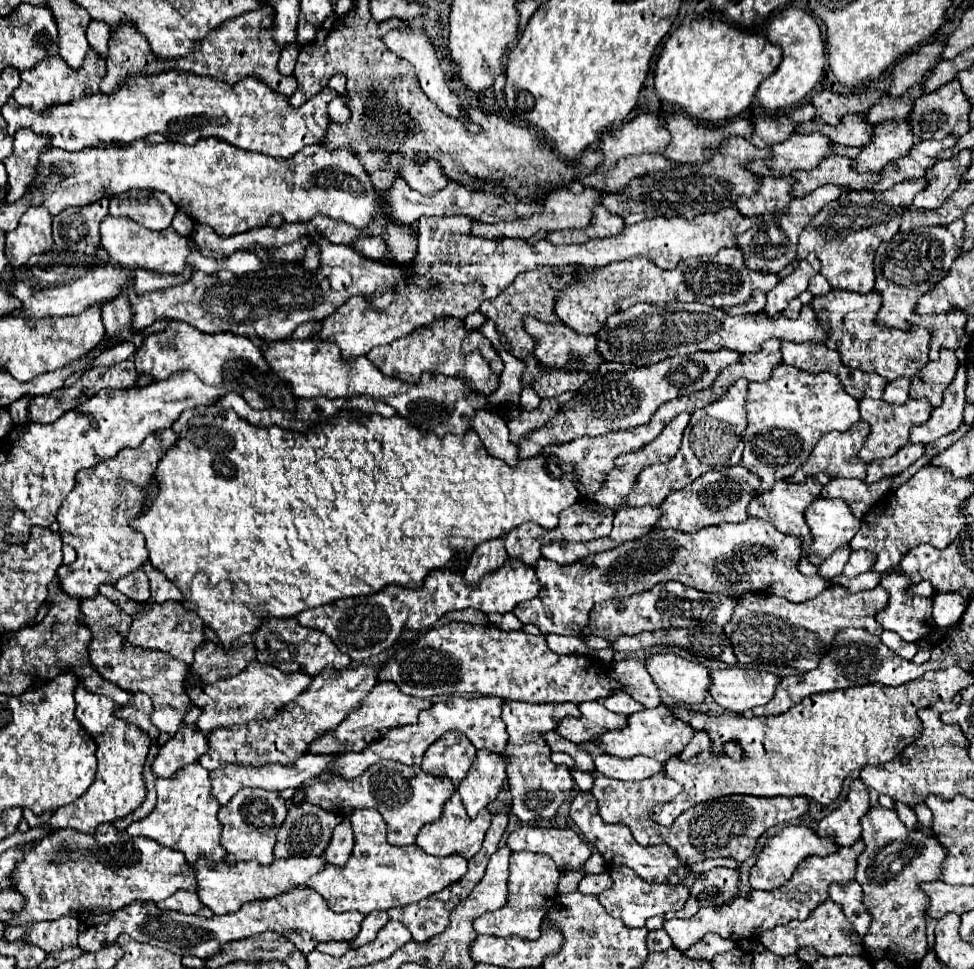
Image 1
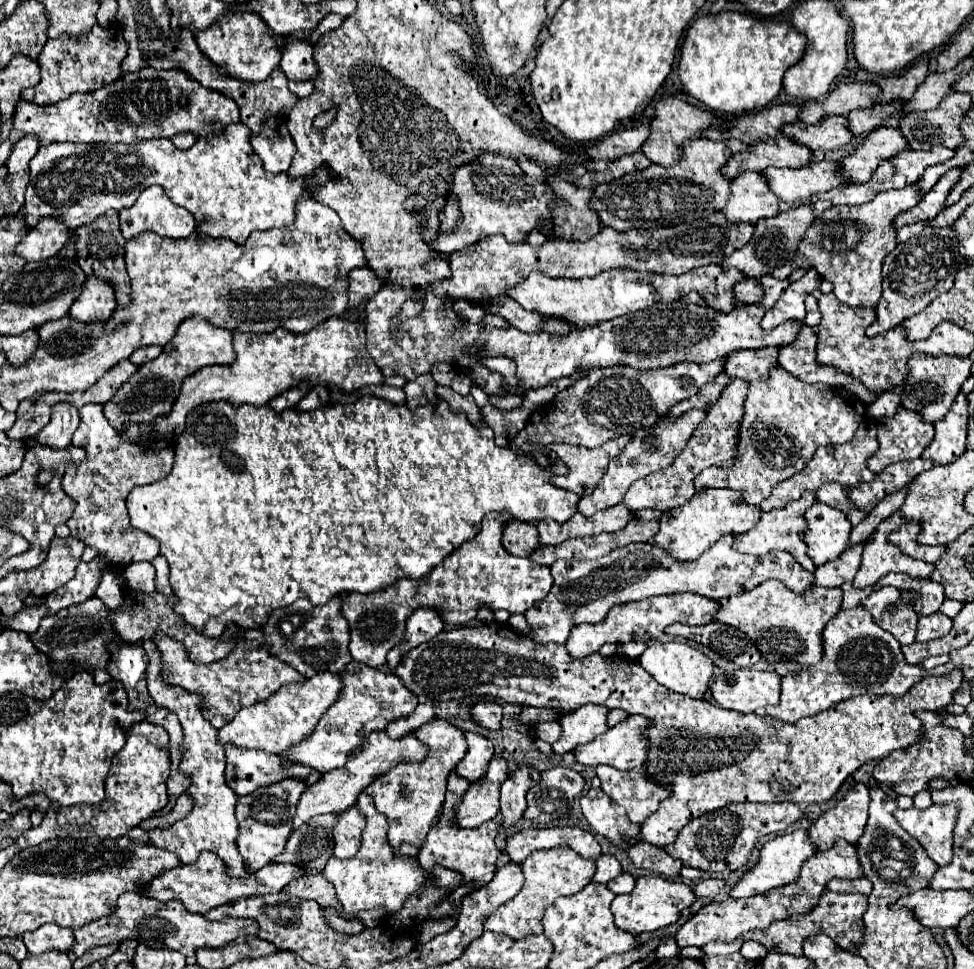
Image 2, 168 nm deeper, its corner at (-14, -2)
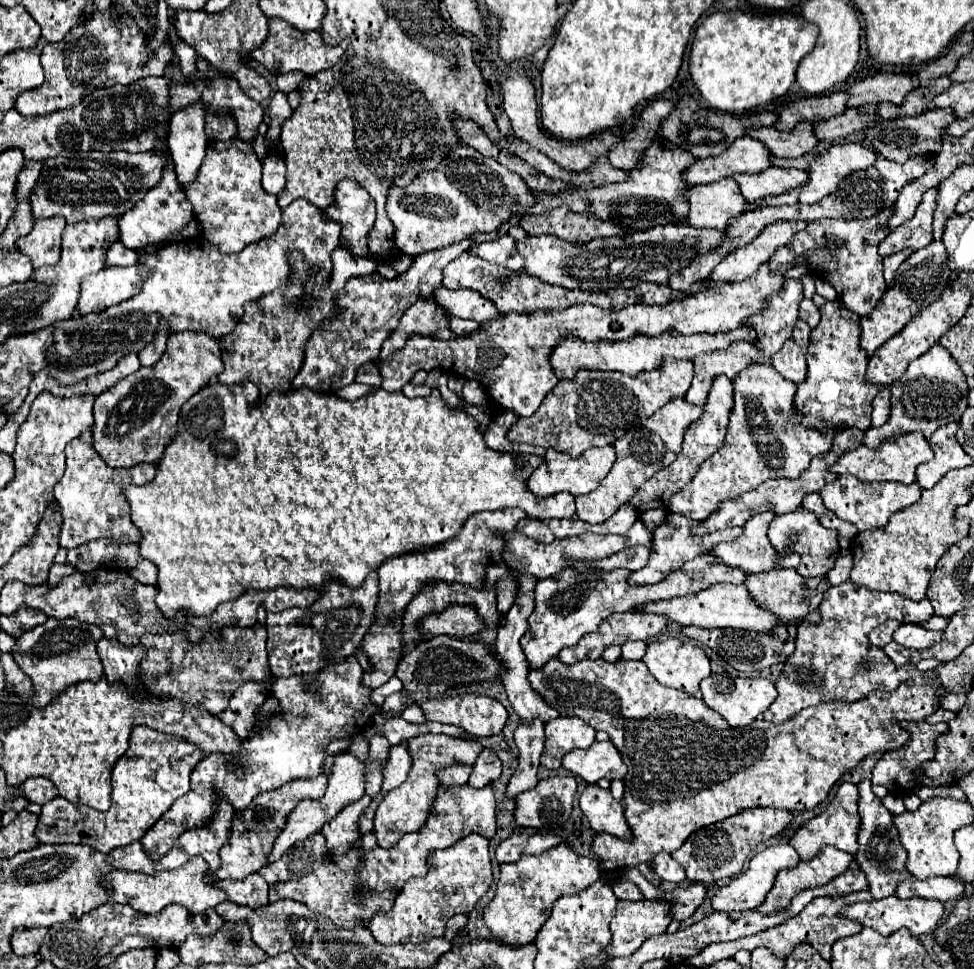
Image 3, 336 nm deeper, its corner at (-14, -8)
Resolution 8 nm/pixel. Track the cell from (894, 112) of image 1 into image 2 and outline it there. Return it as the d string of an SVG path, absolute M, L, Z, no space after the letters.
M876 105L872 109L856 109L848 115L850 129L854 135L868 135L876 127L880 127L886 119L886 111L882 105Z

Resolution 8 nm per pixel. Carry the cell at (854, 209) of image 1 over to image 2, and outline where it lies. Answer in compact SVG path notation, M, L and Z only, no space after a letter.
M908 185L898 191L884 191L876 199L854 207L830 207L820 217L814 219L812 227L806 231L798 253L792 261L786 261L780 269L772 273L776 279L786 279L796 267L814 267L822 279L832 281L834 295L850 307L876 307L882 295L882 259L896 247L898 231L894 219L898 213L914 207L922 199L918 185Z

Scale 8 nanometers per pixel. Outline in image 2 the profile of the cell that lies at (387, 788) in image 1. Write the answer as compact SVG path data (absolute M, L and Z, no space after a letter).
M434 719L422 725L416 735L420 741L424 741L430 747L428 757L418 765L416 763L396 765L390 769L390 773L380 775L376 781L372 781L372 785L364 789L364 793L368 793L374 799L376 809L388 817L390 823L388 839L394 849L398 849L402 843L416 845L416 847L424 843L424 837L428 835L432 823L442 811L448 773L455 769L468 749L464 733L446 719Z

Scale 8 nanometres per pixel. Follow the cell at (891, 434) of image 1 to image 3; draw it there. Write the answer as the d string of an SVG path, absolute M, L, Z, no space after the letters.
M910 433L902 435L898 439L892 439L892 443L884 443L880 449L868 449L868 447L856 447L852 451L846 451L846 455L840 455L836 463L830 467L832 473L842 475L842 473L852 473L858 479L864 481L898 481L904 485L914 483L916 479L916 467L924 461L932 459L932 449L928 441L924 439L922 433Z

